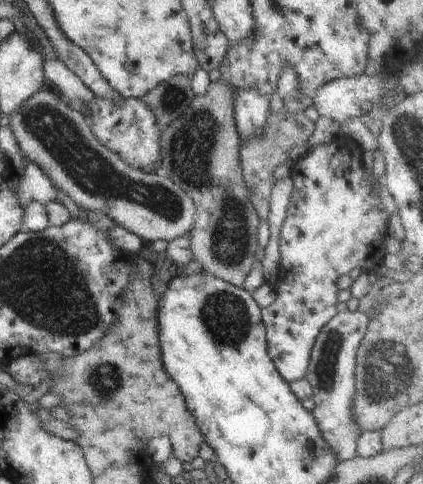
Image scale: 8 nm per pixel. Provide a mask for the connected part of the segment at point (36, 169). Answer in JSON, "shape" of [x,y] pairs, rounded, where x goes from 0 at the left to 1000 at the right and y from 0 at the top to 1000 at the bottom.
{"shape":[[[64,333],[59,347],[57,366],[38,388],[47,426],[57,428],[80,415],[109,426],[118,415],[137,415],[123,374],[104,360],[104,351],[71,333]]]}

